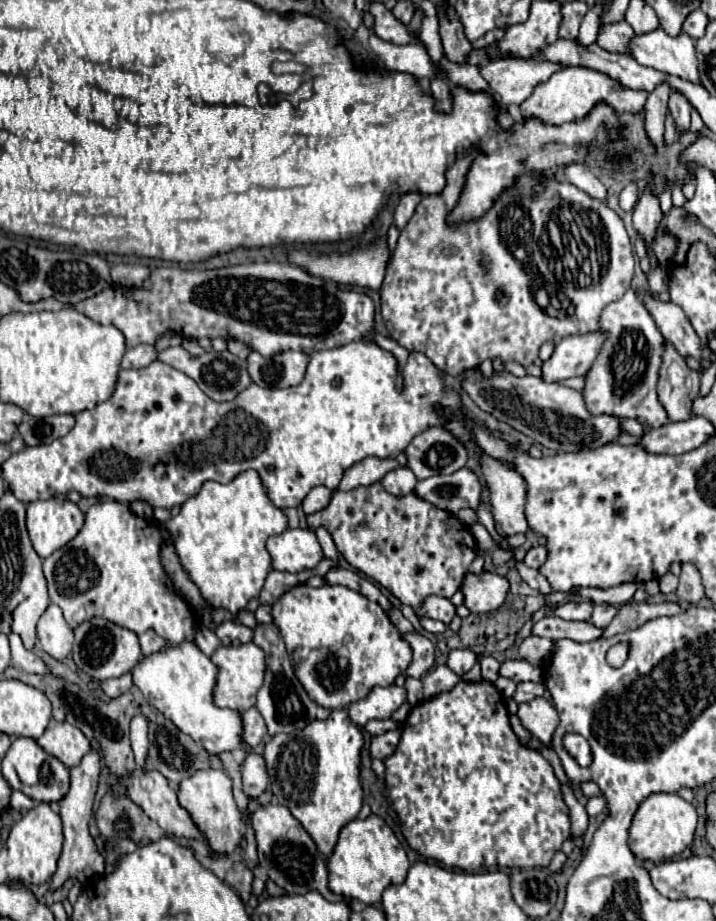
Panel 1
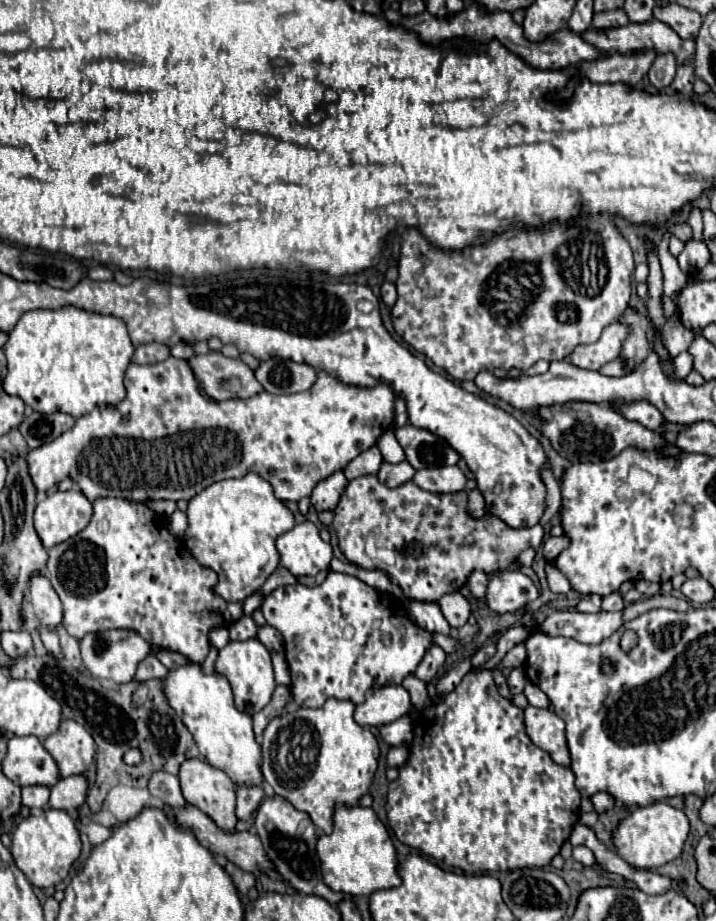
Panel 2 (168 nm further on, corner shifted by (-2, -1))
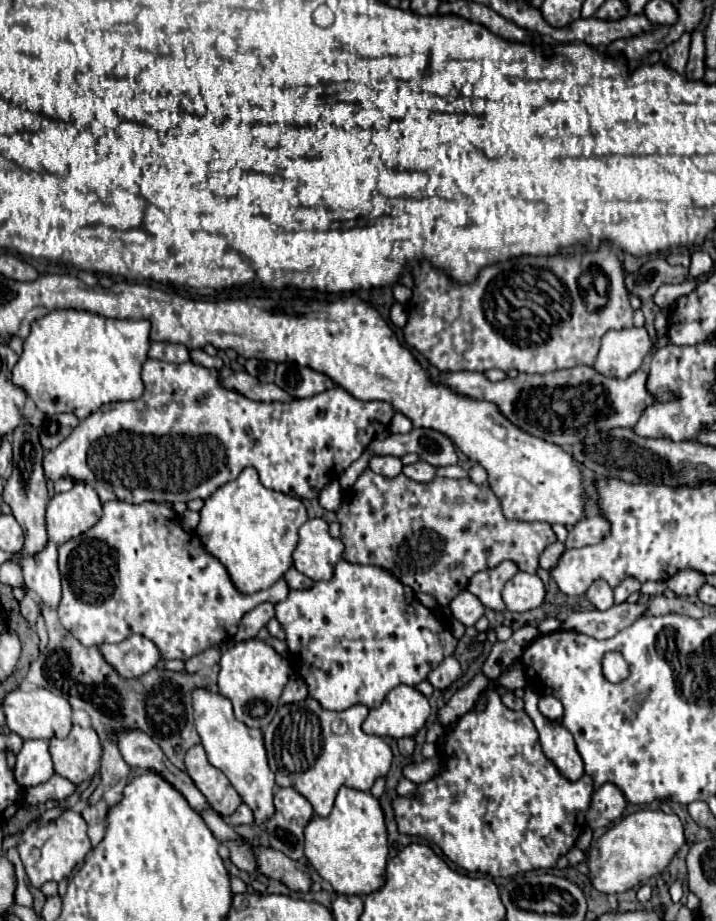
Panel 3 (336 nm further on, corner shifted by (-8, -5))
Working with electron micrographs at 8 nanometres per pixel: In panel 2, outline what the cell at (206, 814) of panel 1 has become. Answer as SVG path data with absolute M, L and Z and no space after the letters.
M189 758L181 764L179 782L181 782L183 796L191 806L203 810L219 828L235 830L235 824L237 824L237 818L235 818L235 784L231 782L231 778L223 770L217 770L199 758Z

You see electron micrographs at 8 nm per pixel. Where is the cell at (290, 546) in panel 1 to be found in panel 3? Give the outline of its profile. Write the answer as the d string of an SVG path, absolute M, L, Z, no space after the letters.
M307 520L299 528L299 542L293 552L293 566L307 578L319 582L333 576L333 568L343 554L343 544L329 536L325 520Z

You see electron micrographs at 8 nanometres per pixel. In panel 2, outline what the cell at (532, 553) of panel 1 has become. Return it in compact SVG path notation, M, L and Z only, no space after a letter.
M549 536L545 542L543 542L543 558L545 560L555 560L567 546L569 546L569 536Z

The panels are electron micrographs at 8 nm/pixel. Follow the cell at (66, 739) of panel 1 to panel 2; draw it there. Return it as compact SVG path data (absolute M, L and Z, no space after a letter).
M63 720L59 730L51 734L43 746L57 762L61 778L83 774L93 764L97 750L93 736L75 720Z

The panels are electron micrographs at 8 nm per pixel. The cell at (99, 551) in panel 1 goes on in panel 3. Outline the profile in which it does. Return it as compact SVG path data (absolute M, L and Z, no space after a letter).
M105 502L101 520L85 534L59 546L59 572L63 582L63 598L59 604L61 624L83 644L101 646L105 642L123 642L131 634L149 638L165 660L187 660L227 638L225 620L231 620L231 636L235 636L241 618L261 602L281 602L287 598L289 586L279 578L271 588L241 596L233 586L225 566L213 558L195 532L185 532L179 516L171 506L157 502L129 504Z

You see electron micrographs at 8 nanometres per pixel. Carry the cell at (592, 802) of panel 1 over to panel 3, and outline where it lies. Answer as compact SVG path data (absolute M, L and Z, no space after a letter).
M639 810L629 814L589 848L589 870L593 874L593 886L605 894L625 892L635 884L641 884L663 872L683 844L683 822L677 814L665 814L661 810Z

